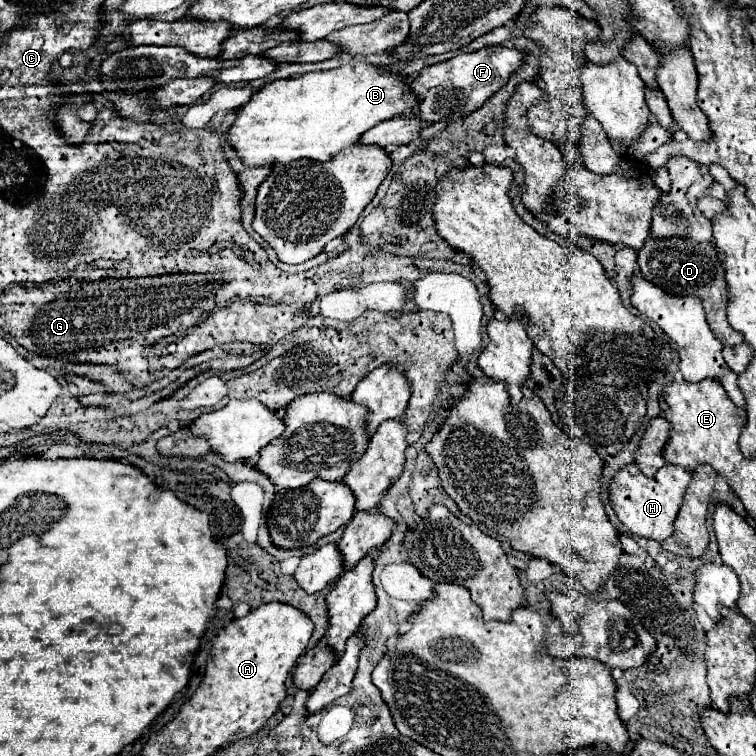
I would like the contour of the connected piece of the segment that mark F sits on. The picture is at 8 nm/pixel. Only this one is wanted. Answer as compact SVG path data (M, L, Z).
M496 44L426 66L420 76L410 84L414 94L420 96L420 108L416 114L420 114L426 122L448 122L448 118L456 120L474 112L506 84L506 80L522 66L524 56L524 50Z

